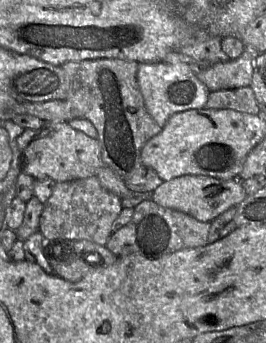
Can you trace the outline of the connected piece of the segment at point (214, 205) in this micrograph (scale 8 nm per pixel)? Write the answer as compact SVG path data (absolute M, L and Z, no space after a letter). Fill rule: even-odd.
M182 175L163 181L150 198L158 205L186 213L202 222L212 222L220 214L237 206L247 196L240 179L222 180L205 175Z

